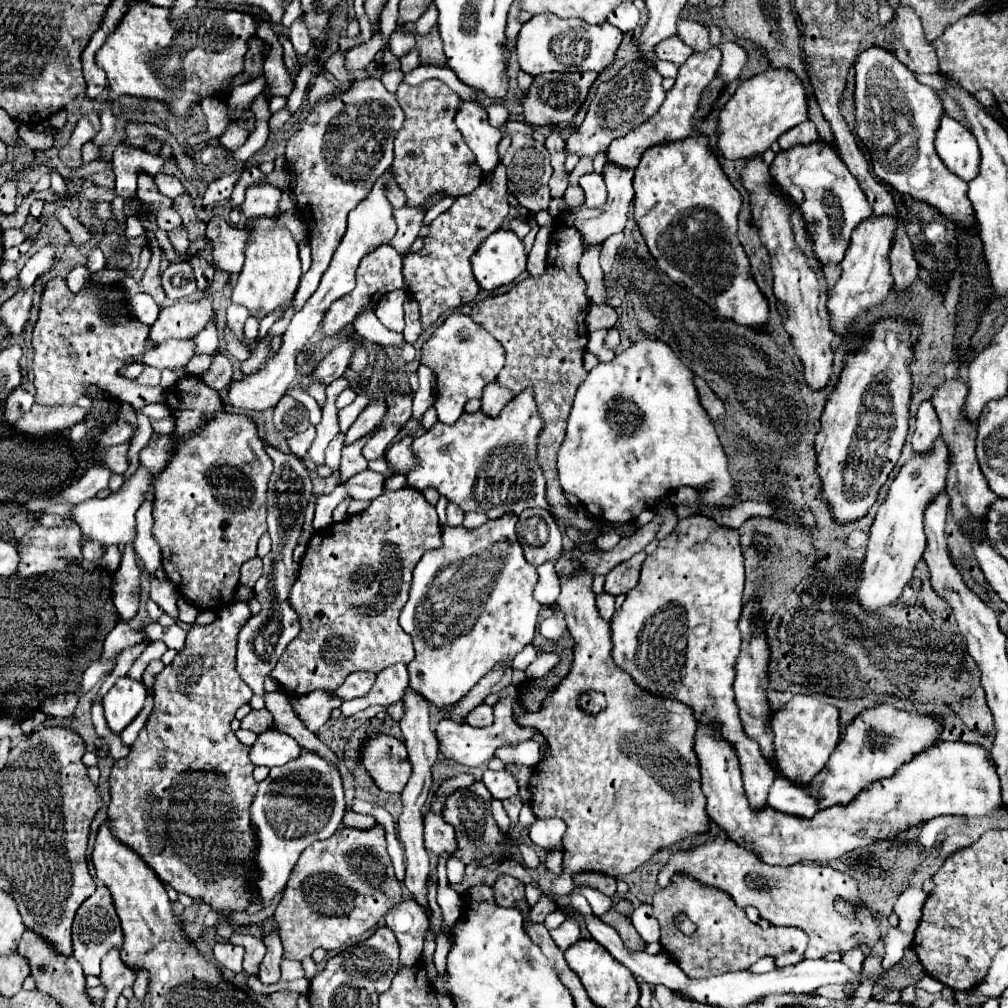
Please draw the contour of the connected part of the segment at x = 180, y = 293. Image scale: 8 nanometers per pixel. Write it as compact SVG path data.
M189 262L169 264L161 276L161 284L163 284L167 298L173 302L187 298L189 294L193 294L197 290L195 288L195 276L193 276Z

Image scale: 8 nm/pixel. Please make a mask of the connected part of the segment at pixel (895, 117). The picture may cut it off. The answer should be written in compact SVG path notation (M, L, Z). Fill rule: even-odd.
M877 46L859 54L855 72L855 134L869 150L873 174L897 192L935 206L951 222L971 228L975 224L975 210L967 198L967 182L949 172L933 146L935 130L943 116L935 90L919 84L915 74L895 54Z

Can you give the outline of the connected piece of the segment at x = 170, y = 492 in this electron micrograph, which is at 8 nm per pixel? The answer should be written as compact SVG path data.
M189 376L189 378L183 378L181 380L181 398L177 396L177 390L167 390L167 404L169 404L169 410L171 410L171 416L175 420L175 432L177 436L187 436L187 432L193 428L193 426L199 426L201 422L201 416L209 416L209 422L201 426L201 432L193 438L187 438L187 440L181 440L179 444L179 454L173 456L173 460L169 462L169 466L163 470L163 474L157 474L155 476L155 502L153 502L153 518L155 518L155 524L153 524L153 536L155 540L159 542L161 546L161 556L163 556L163 568L167 572L167 578L173 582L173 586L191 602L195 604L199 610L223 610L227 606L233 604L233 596L237 592L237 586L239 586L239 568L245 560L251 560L255 558L257 554L257 542L259 538L267 532L267 482L269 482L269 476L271 476L271 458L267 456L267 452L263 450L263 440L257 436L257 428L255 424L245 418L245 416L237 416L237 414L227 414L223 410L223 400L219 398L219 394L215 390L211 390L209 386L205 386L197 376Z

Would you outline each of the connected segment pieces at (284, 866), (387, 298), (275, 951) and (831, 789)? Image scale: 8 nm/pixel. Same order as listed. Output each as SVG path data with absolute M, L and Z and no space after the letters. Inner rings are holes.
M303 750L299 758L281 768L271 768L269 778L259 784L251 806L251 822L257 828L257 888L263 904L269 906L273 896L285 888L299 854L315 840L327 840L335 834L345 814L345 798L339 770L317 754Z
M394 290L381 298L377 306L377 318L381 324L393 332L403 332L405 320L403 320L403 304L407 294L403 290Z
M271 920L263 922L263 932L265 932L265 942L267 942L267 954L261 962L261 970L259 970L259 980L263 984L277 984L281 978L279 972L279 964L283 960L283 946L281 940L271 924Z
M885 704L869 708L847 726L843 740L831 754L825 770L819 772L807 786L803 786L803 790L817 798L821 810L835 804L847 804L865 786L893 776L901 764L909 762L915 754L937 744L939 732L941 724L935 718L919 716L913 712L901 712Z

